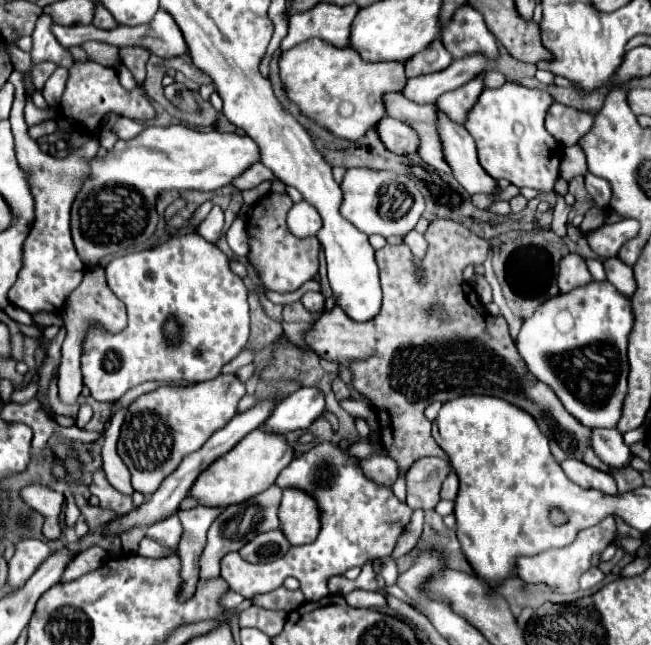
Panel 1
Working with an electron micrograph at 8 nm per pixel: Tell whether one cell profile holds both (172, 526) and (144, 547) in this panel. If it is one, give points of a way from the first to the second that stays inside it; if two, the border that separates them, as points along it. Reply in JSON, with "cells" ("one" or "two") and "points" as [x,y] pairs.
{"cells":"two","points":[[146,537],[150,538],[151,540],[154,540],[155,542],[158,542],[159,544],[161,544],[162,547],[169,547],[173,550]]}

